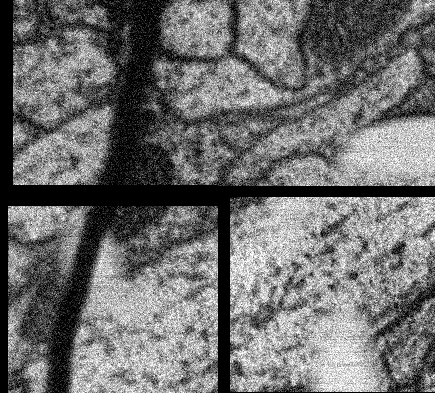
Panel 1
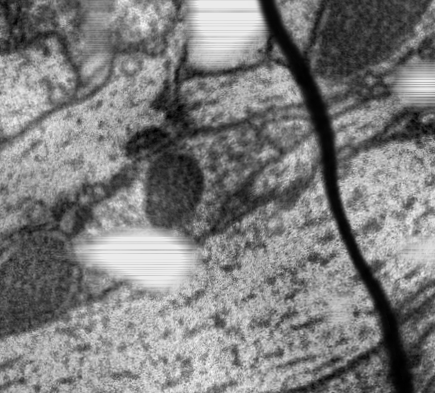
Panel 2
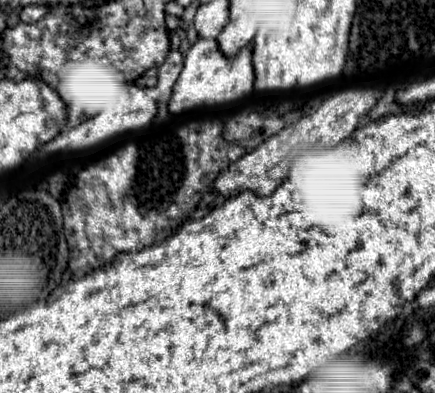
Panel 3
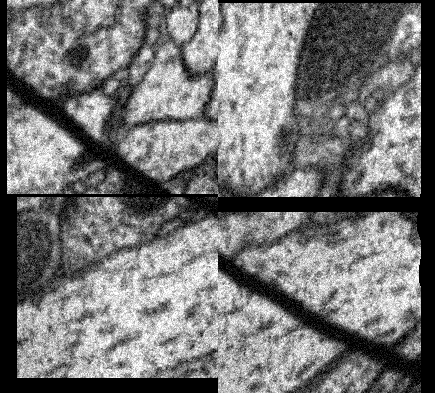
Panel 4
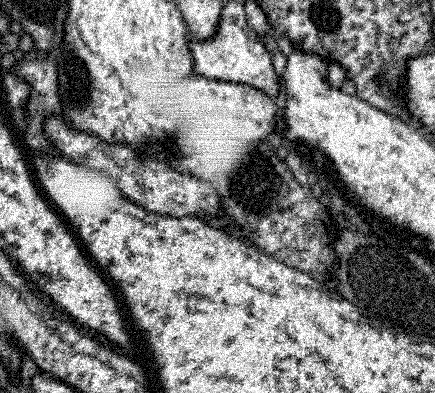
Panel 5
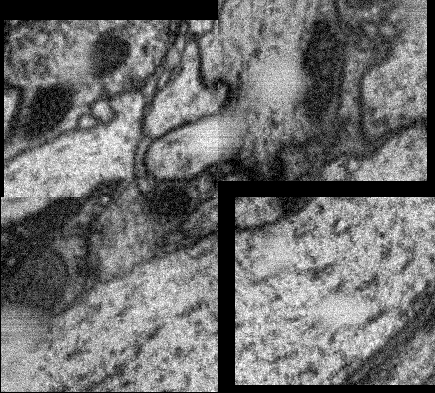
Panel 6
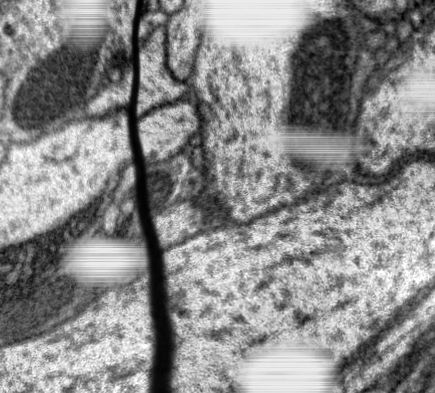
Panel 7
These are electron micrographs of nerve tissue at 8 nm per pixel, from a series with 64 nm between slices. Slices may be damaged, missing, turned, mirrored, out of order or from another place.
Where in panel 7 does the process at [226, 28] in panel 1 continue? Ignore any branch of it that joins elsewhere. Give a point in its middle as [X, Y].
[148, 81]

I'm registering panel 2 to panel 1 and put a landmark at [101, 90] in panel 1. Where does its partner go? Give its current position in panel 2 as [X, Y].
[65, 92]

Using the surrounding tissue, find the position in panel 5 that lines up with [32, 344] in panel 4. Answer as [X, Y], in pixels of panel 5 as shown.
[352, 357]

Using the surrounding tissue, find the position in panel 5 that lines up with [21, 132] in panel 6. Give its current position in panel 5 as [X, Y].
[411, 105]

